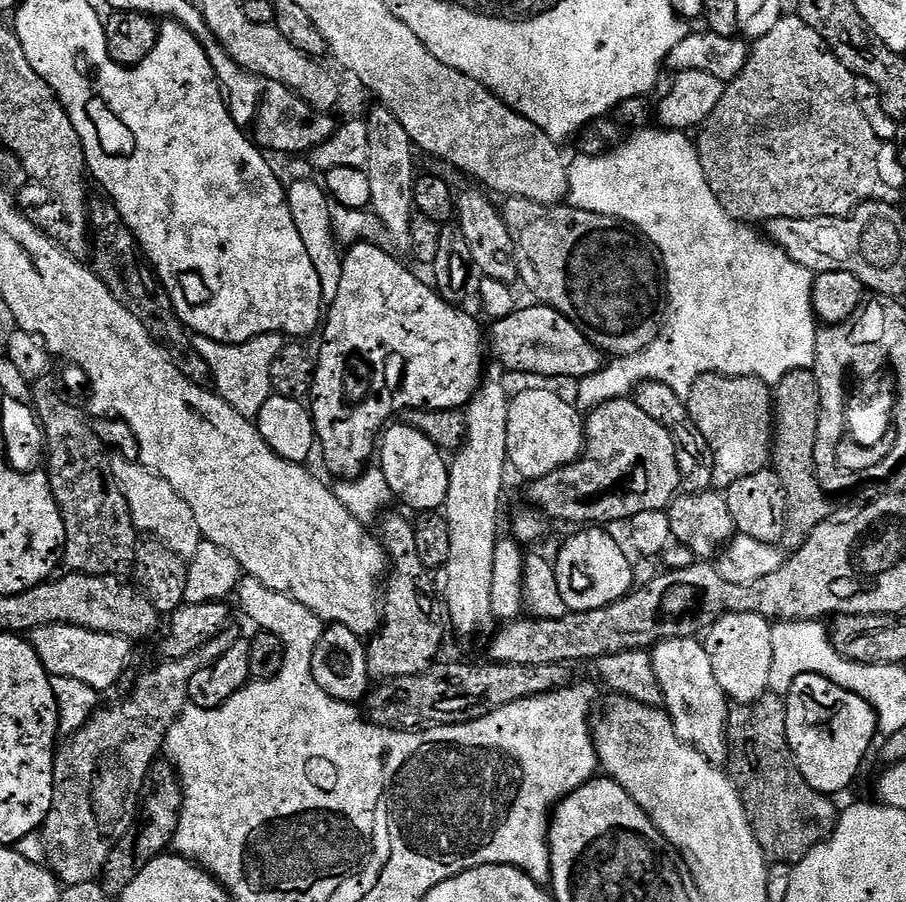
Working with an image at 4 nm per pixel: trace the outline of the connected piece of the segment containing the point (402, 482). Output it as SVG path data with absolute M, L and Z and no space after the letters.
M405 422L395 424L385 427L378 441L378 467L382 470L382 474L386 474L386 482L392 490L393 497L397 501L401 500L406 507L413 508L413 513L416 514L443 509L444 499L448 493L448 473L450 471L449 461L447 459L444 461L445 453L418 429L412 428Z

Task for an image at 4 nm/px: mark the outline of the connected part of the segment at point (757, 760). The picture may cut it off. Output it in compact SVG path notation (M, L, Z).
M769 690L752 704L728 713L728 754L732 782L740 791L754 838L772 864L797 864L831 836L838 808L802 778L786 738L786 700Z

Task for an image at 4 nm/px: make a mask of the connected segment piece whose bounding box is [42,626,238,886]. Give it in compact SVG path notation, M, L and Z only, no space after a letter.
M229 626L225 632L218 634L218 638L210 638L210 642L198 646L194 654L160 662L157 668L150 669L133 686L132 693L125 700L93 712L78 731L71 733L69 740L72 741L57 751L54 762L54 798L50 814L44 819L42 839L44 849L48 852L48 864L61 885L90 883L103 877L106 858L110 858L112 848L128 833L137 815L144 779L165 747L170 726L174 726L184 709L189 707L190 678L194 678L198 670L206 670L206 666L218 662L218 658L222 658L222 654L234 646L237 638L235 627Z

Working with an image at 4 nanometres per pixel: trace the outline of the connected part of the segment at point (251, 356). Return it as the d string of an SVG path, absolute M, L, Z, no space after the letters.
M271 332L241 344L219 344L205 336L193 335L192 341L198 354L206 358L206 366L210 366L216 395L221 396L231 408L238 410L238 414L249 418L257 416L274 394L270 370L274 366L274 358L278 358L285 346L285 337L279 332Z

